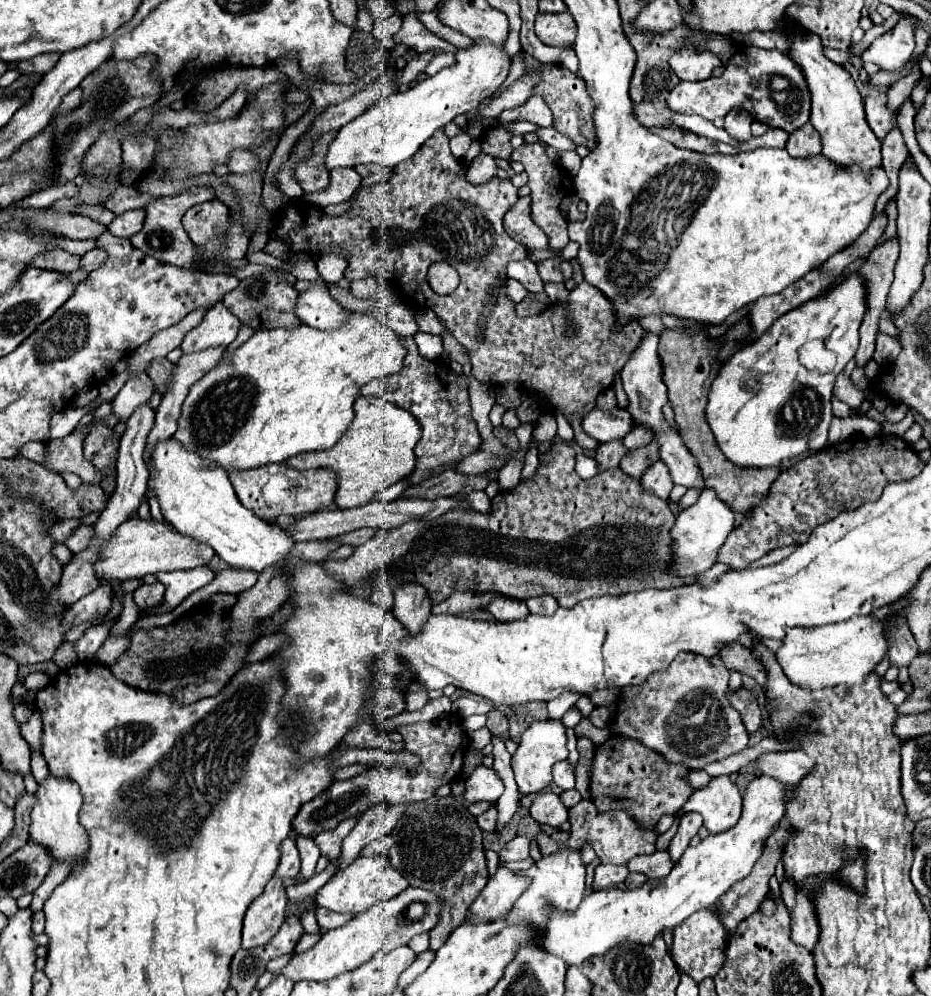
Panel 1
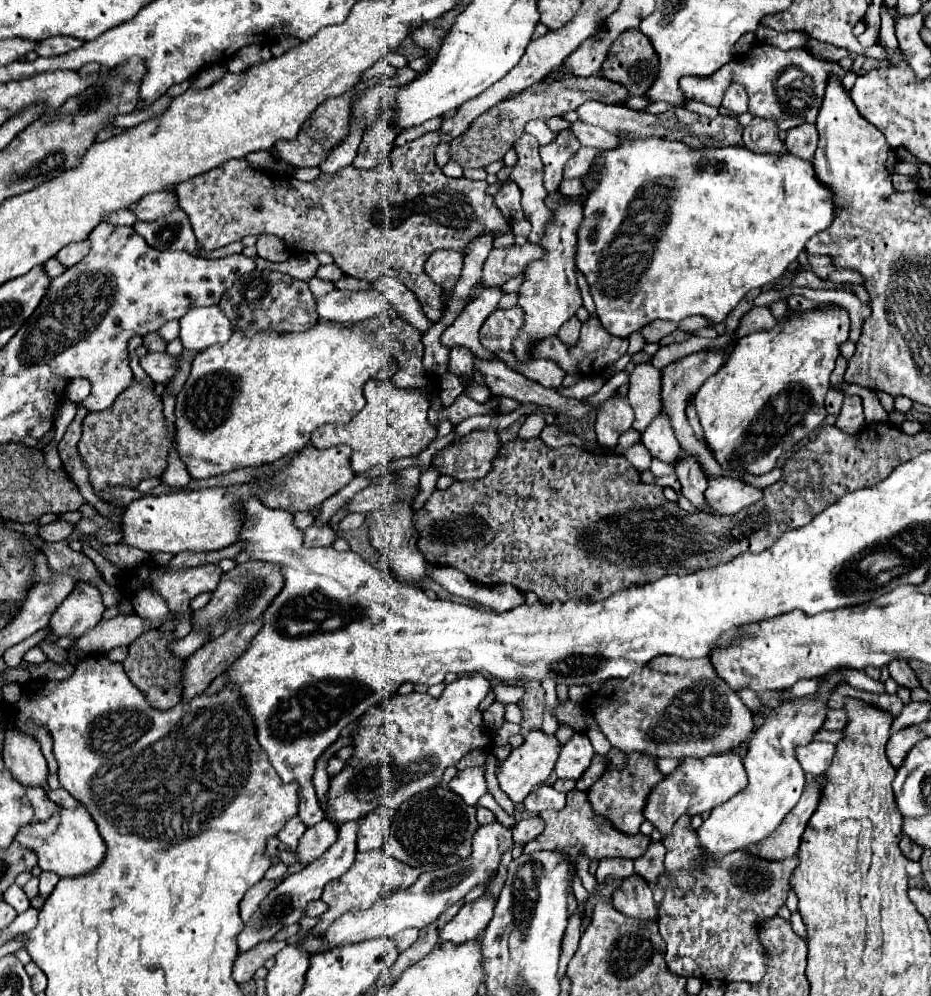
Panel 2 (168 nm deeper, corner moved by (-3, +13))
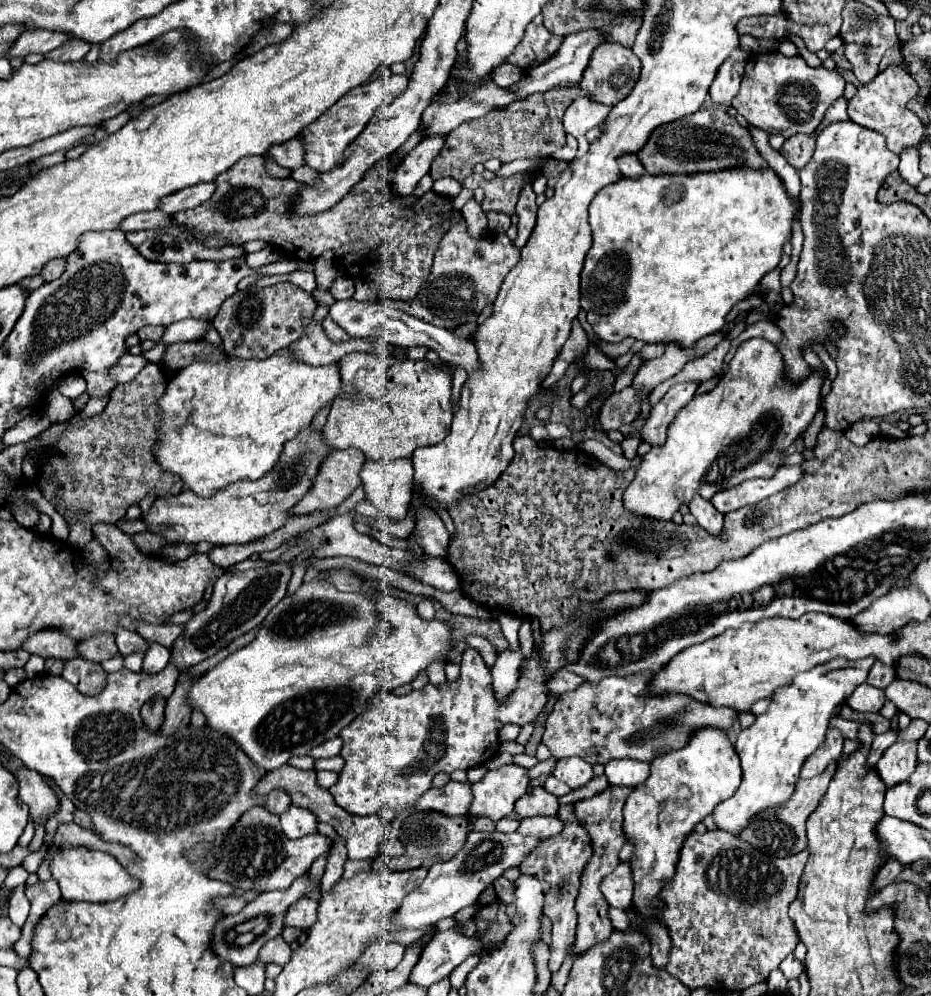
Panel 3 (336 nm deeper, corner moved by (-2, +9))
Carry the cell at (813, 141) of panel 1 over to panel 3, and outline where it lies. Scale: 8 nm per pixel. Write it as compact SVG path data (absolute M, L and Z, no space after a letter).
M796 134L784 142L784 146L780 148L780 154L788 160L792 168L800 170L808 164L808 160L814 154L814 138L806 134Z

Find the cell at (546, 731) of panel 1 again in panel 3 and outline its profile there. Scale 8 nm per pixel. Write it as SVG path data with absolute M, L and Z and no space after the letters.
M510 764L488 772L482 780L474 782L468 816L486 816L494 822L506 818L514 810L514 802L528 790L530 780L526 772L526 768Z

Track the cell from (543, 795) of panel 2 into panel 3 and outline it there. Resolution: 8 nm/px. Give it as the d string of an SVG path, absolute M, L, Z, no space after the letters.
M538 786L538 788L532 788L522 798L516 800L514 812L520 818L556 816L558 814L558 798L554 794L548 794L542 786Z

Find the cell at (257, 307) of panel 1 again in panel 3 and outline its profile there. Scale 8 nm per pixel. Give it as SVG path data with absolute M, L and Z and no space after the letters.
M278 282L274 286L256 290L246 288L236 292L220 306L220 312L212 320L212 326L222 336L228 356L242 360L262 360L296 342L296 338L300 338L304 332L304 326L312 320L316 306L318 304L312 294L300 290L292 282Z

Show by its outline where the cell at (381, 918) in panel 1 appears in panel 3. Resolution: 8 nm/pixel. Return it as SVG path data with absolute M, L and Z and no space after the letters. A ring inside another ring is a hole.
M476 830L470 832L464 848L452 860L430 866L422 886L404 898L394 920L402 928L426 928L426 926L434 926L442 918L454 916L458 910L472 906L478 900L478 896L488 886L492 886L492 882L498 876L502 876L508 868L518 866L536 848L538 844L524 844L524 838L518 832L512 834L476 832ZM486 840L494 840L500 844L484 844Z

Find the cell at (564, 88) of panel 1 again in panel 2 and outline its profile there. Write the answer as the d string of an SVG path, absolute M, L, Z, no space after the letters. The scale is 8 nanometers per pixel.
M589 100L577 108L577 114L583 122L609 130L613 134L619 132L619 134L633 134L633 136L663 136L663 138L681 140L693 148L717 148L717 146L741 146L743 144L743 140L741 140L743 126L739 126L739 122L735 118L717 116L715 120L709 120L705 116L699 116L699 114L683 110L683 108L675 108L675 110L663 112L663 114L651 114L651 112L643 112L643 110L633 110L633 108L627 108L621 104Z

